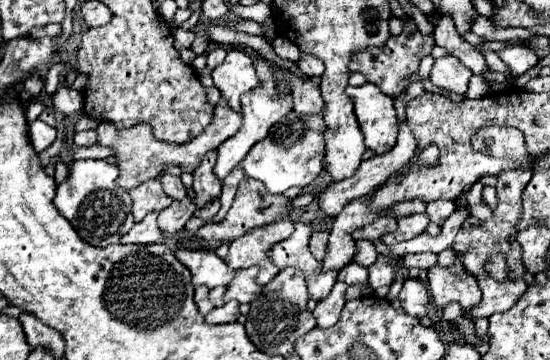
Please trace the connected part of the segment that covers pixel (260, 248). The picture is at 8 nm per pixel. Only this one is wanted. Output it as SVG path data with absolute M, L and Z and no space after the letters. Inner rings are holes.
M277 220L273 224L253 228L245 236L241 236L229 244L229 252L225 256L227 266L231 266L233 270L259 266L257 282L261 286L269 284L279 274L279 268L273 264L273 260L269 258L267 252L271 250L273 244L289 238L293 234L293 230L295 228L293 228L291 220Z

